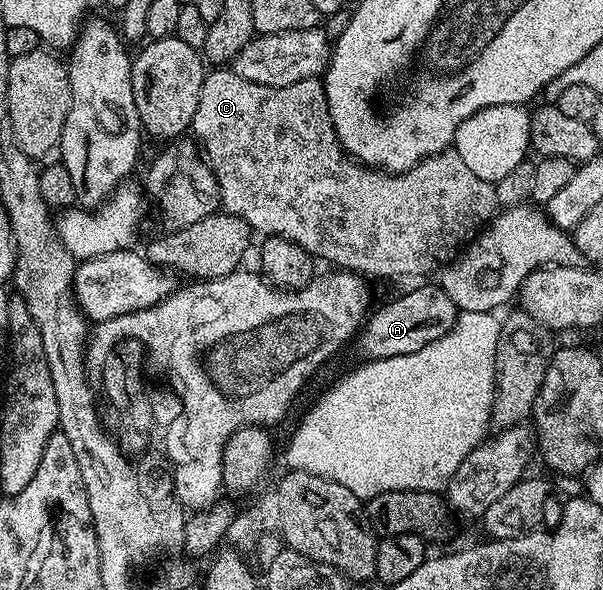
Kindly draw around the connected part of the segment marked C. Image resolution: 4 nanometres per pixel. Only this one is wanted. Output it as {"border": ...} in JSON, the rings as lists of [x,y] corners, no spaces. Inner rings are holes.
{"border":[[[217,67],[215,70],[209,71],[207,75],[205,75],[204,81],[202,82],[202,94],[198,94],[198,110],[194,110],[194,118],[192,119],[192,127],[190,132],[194,137],[196,144],[202,149],[203,155],[207,159],[207,164],[212,168],[214,178],[217,179],[218,190],[220,191],[220,208],[223,209],[223,211],[229,212],[231,216],[237,216],[238,218],[245,220],[246,223],[248,223],[249,229],[251,229],[253,233],[261,232],[261,237],[267,238],[269,236],[281,236],[290,242],[294,242],[298,246],[302,246],[302,250],[309,252],[309,254],[311,254],[317,261],[329,260],[329,262],[332,263],[329,265],[335,266],[340,270],[355,272],[365,278],[373,278],[372,276],[420,276],[416,278],[424,278],[427,277],[424,276],[427,274],[427,272],[434,272],[434,274],[439,273],[445,265],[456,259],[461,249],[463,249],[465,245],[467,245],[469,241],[471,241],[473,237],[475,237],[477,233],[480,232],[480,230],[484,228],[484,226],[488,224],[488,222],[492,220],[492,218],[496,216],[498,212],[495,183],[490,181],[482,181],[481,178],[478,178],[478,176],[466,166],[465,162],[462,162],[462,158],[460,158],[457,152],[454,150],[442,151],[436,156],[426,158],[422,161],[422,163],[420,163],[418,166],[414,166],[410,170],[406,170],[405,172],[397,172],[395,174],[390,172],[381,172],[377,169],[368,167],[367,164],[361,164],[358,160],[353,160],[352,157],[349,156],[343,148],[341,148],[340,141],[336,139],[336,131],[334,130],[332,119],[328,113],[328,99],[324,93],[324,85],[319,79],[316,78],[303,80],[302,82],[294,82],[290,86],[282,86],[281,88],[267,88],[258,82],[248,82],[246,78],[237,76],[235,72],[229,70],[227,67]]]}

